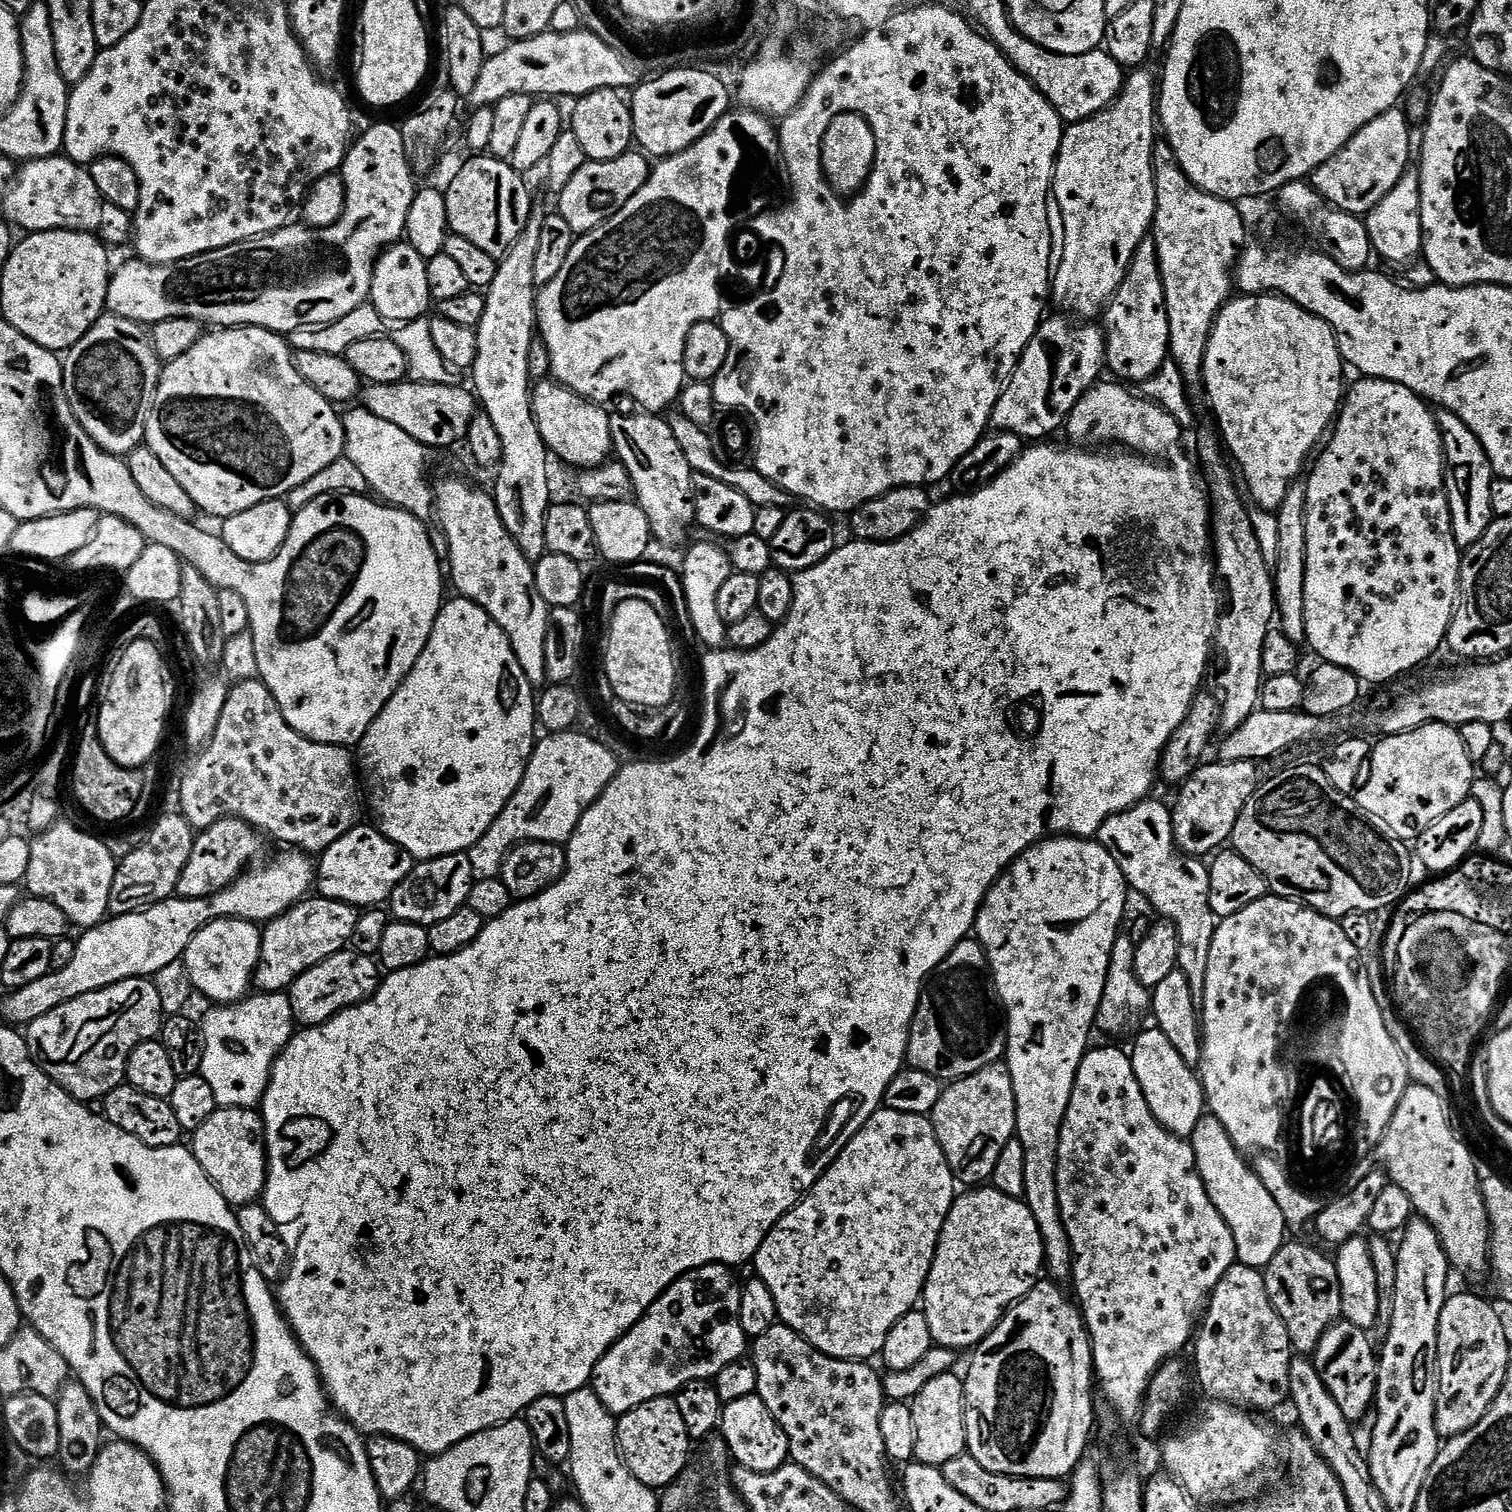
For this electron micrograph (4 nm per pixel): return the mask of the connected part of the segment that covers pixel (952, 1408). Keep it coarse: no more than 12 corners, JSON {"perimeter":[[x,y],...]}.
{"perimeter":[[955,1371],[910,1401],[915,1459],[965,1455],[964,1381]]}

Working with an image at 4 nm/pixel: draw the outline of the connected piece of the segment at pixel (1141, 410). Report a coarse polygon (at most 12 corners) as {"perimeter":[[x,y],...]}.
{"perimeter":[[1097,382],[1066,417],[1076,446],[1156,458],[1182,425],[1120,382]]}

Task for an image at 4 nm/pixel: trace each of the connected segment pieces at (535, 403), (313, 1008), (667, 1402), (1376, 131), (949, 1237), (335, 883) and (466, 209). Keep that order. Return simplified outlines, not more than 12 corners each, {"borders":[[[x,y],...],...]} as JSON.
{"borders":[[[555,382],[531,389],[553,457],[575,470],[613,455],[607,407]],[[345,950],[287,989],[297,1025],[325,1024],[380,989],[381,965]],[[672,1396],[619,1417],[634,1478],[657,1490],[682,1475],[693,1438]],[[1386,110],[1310,177],[1363,217],[1409,171],[1414,140]],[[957,1195],[924,1283],[933,1345],[975,1349],[1035,1288],[1023,1199]],[[375,826],[319,853],[314,888],[387,905],[414,861]],[[476,154],[444,192],[448,227],[503,258],[534,214],[509,161]]]}

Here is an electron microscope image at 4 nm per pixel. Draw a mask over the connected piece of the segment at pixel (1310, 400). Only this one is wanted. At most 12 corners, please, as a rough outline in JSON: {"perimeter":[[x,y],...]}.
{"perimeter":[[1287,296],[1216,315],[1202,388],[1255,507],[1279,510],[1346,395]]}

